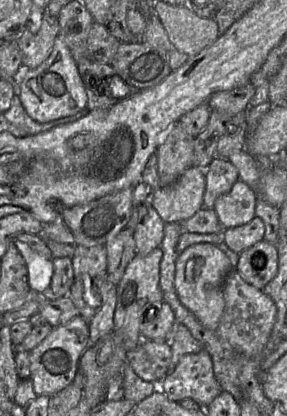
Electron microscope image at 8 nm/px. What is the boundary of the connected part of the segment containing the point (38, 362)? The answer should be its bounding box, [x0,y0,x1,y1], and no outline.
[30,315,90,396]

